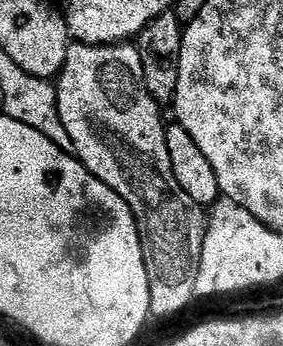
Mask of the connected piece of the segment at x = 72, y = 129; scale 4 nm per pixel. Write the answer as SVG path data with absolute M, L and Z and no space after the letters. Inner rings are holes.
M132 42L69 43L66 60L54 83L58 114L62 118L62 126L66 126L66 134L70 134L71 151L77 160L84 163L86 170L94 174L94 178L106 182L114 194L121 196L134 214L150 282L151 315L178 315L196 296L206 212L194 202L194 198L190 198L190 194L186 194L186 190L182 190L182 186L178 186L178 178L174 178L170 150L166 150L166 119L160 113L161 105L146 90L140 52Z

